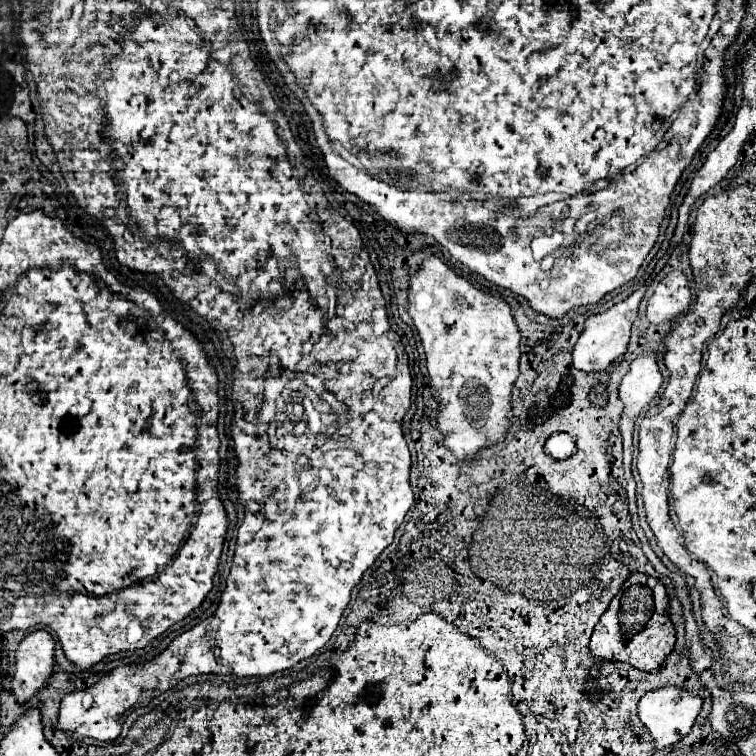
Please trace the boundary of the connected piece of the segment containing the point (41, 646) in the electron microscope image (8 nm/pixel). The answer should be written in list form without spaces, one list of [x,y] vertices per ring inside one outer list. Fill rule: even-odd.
[[[35,630],[19,642],[11,680],[11,692],[19,702],[27,702],[49,680],[55,662],[53,650],[55,642],[45,630]]]

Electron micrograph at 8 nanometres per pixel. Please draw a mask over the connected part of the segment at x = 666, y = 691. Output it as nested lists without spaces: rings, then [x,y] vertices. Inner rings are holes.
[[[663,686],[663,688],[655,688],[645,692],[645,696],[639,700],[639,708],[637,714],[641,718],[641,722],[645,724],[645,728],[649,730],[649,734],[653,736],[655,748],[665,748],[671,746],[675,742],[679,742],[683,736],[689,734],[699,710],[703,706],[703,698],[685,690],[683,686]]]

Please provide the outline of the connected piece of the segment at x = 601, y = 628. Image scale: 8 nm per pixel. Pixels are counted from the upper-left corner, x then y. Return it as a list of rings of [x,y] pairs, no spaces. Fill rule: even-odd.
[[[633,572],[621,586],[619,594],[611,600],[609,608],[599,618],[589,650],[595,658],[627,662],[633,668],[653,672],[661,668],[661,662],[675,646],[675,626],[667,616],[669,592],[659,578],[643,572]]]

